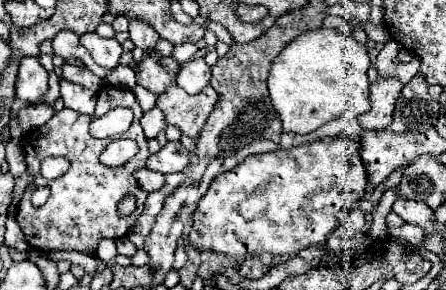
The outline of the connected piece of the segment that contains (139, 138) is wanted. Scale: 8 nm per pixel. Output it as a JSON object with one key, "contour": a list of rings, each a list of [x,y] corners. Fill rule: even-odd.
{"contour":[[[103,86],[97,94],[97,106],[95,112],[91,116],[81,116],[75,114],[69,108],[63,108],[61,112],[57,112],[45,126],[31,130],[23,136],[23,150],[25,150],[25,162],[27,162],[27,172],[33,176],[33,184],[25,190],[21,202],[19,202],[19,210],[17,210],[17,224],[21,226],[25,240],[31,244],[31,248],[37,250],[75,250],[75,252],[97,252],[97,244],[103,238],[123,238],[129,234],[129,230],[133,228],[137,216],[143,212],[145,208],[145,200],[147,200],[147,192],[141,190],[133,178],[133,172],[145,166],[145,160],[149,156],[147,150],[147,140],[143,136],[143,130],[139,126],[139,118],[143,116],[141,106],[137,104],[133,92],[129,90],[121,90],[121,88],[113,88],[113,86]],[[123,106],[133,110],[135,118],[131,128],[123,134],[123,138],[135,140],[139,146],[139,152],[135,154],[135,158],[131,158],[125,166],[121,168],[105,168],[99,162],[99,154],[101,150],[111,142],[111,138],[107,140],[97,140],[89,134],[89,124],[93,118],[99,118],[101,114],[107,114],[109,110]],[[47,156],[63,156],[69,160],[69,170],[65,172],[65,176],[61,176],[59,180],[45,180],[39,172],[39,164],[43,158]],[[39,186],[49,186],[51,188],[51,196],[47,198],[47,202],[39,208],[35,208],[31,204],[31,194],[39,188]],[[133,194],[135,196],[135,212],[131,212],[129,216],[121,216],[117,212],[119,202],[127,196]]]}

